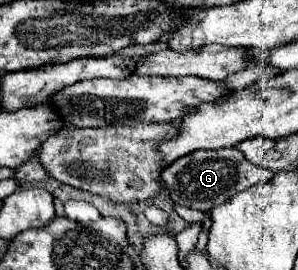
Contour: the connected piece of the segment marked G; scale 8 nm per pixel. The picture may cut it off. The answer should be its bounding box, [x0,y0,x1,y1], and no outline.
[163,148,273,212]

